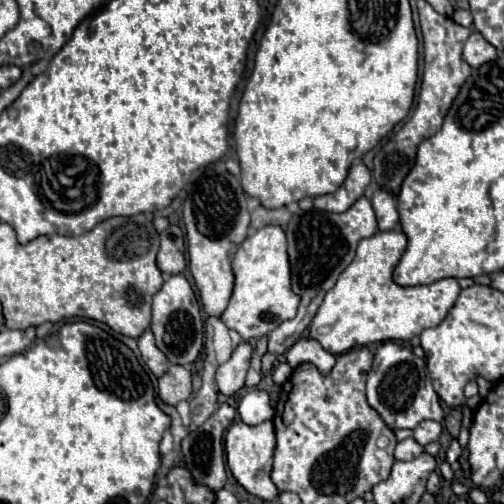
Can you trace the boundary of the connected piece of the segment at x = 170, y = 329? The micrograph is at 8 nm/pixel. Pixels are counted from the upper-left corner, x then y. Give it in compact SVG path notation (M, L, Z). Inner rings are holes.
M183 274L169 276L161 286L161 290L153 296L151 330L155 334L155 342L159 350L167 356L171 364L187 366L195 362L195 358L199 356L203 346L203 322L201 322L201 312L195 294Z

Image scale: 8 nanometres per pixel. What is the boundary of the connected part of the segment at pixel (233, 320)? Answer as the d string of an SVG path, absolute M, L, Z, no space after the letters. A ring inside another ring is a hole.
M265 226L253 236L245 238L233 256L233 274L235 286L229 300L229 306L221 314L221 320L227 328L237 330L241 338L251 340L275 330L283 320L297 314L299 296L291 290L291 272L287 258L287 240L285 232L279 226Z

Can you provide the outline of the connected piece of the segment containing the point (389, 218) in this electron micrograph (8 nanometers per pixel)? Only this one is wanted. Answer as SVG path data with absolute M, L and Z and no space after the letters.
M377 188L373 198L373 208L375 208L375 214L377 214L377 224L379 224L379 230L393 230L399 216L397 216L397 200L391 192L383 190L383 188Z

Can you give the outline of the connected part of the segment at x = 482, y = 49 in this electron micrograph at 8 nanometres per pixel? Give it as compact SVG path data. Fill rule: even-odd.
M473 32L463 46L463 58L471 68L479 68L481 64L495 60L497 50L489 42L485 42L479 32Z

